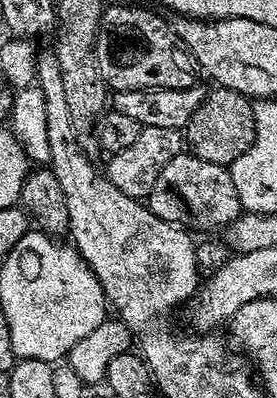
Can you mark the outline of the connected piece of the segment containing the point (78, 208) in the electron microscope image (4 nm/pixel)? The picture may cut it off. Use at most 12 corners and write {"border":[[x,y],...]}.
{"border":[[38,61],[70,239],[132,330],[200,291],[196,241],[79,145]]}

